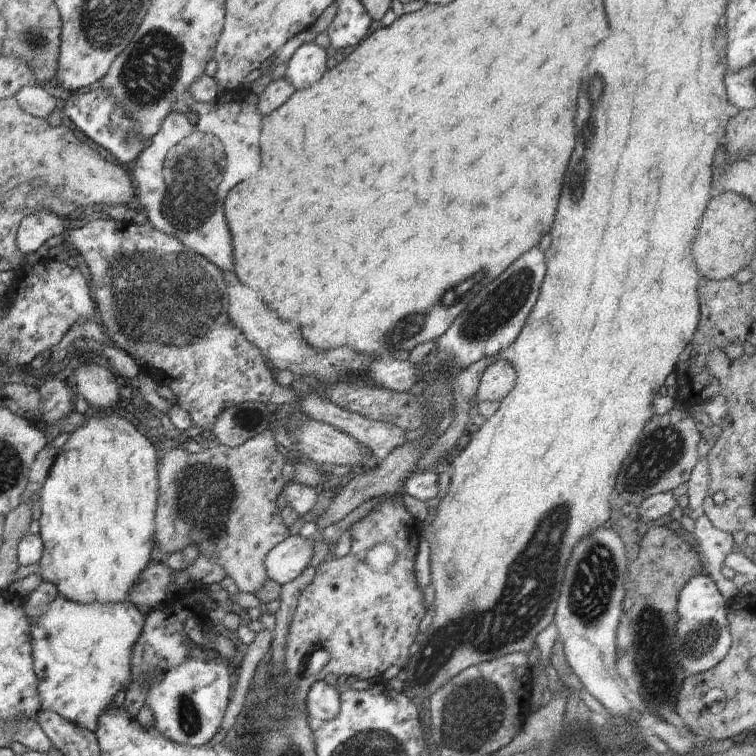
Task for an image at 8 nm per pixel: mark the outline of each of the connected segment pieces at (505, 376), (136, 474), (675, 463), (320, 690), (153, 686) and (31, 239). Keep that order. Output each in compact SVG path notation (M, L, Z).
M498 358L482 375L477 401L500 402L504 400L516 384L516 371L510 362Z
M87 414L84 424L70 433L48 472L41 488L40 538L44 552L40 559L40 576L56 586L60 596L78 604L118 604L128 601L132 586L150 562L155 548L154 518L158 500L156 448L138 432L132 419L119 414Z
M676 409L664 415L654 415L642 428L642 434L630 449L620 467L614 493L632 506L640 506L649 496L672 492L688 482L692 470L701 459L698 455L701 425L695 423L686 410Z
M324 680L315 682L308 690L305 709L314 723L332 720L340 712L339 693L335 686L328 685Z
M196 651L191 657L168 670L152 676L146 690L145 705L152 710L154 728L172 742L204 746L220 730L222 718L233 693L227 660L205 660L206 652Z
M38 210L22 218L14 236L16 248L27 255L36 252L46 240L52 236L63 235L66 230L66 220L50 210Z

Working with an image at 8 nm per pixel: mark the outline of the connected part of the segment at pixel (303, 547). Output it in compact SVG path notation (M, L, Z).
M290 535L274 546L264 558L268 578L281 585L296 580L308 568L314 556L312 541L300 535Z

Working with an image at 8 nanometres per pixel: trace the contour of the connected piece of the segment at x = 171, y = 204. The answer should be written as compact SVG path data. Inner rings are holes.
M242 87L219 92L210 102L192 103L188 108L192 113L189 114L190 120L184 113L171 111L162 122L160 130L148 142L146 150L142 150L136 158L134 170L130 174L134 182L135 206L143 210L152 226L168 236L178 238L186 248L226 270L232 270L232 246L222 206L232 186L254 176L260 170L258 140L262 122L258 101L258 95L252 93L250 88Z

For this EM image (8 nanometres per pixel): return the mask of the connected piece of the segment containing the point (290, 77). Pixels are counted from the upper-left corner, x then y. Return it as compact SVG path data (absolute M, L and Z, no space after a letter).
M315 42L303 44L286 64L284 77L296 88L296 91L314 86L326 74L327 61L326 49Z

